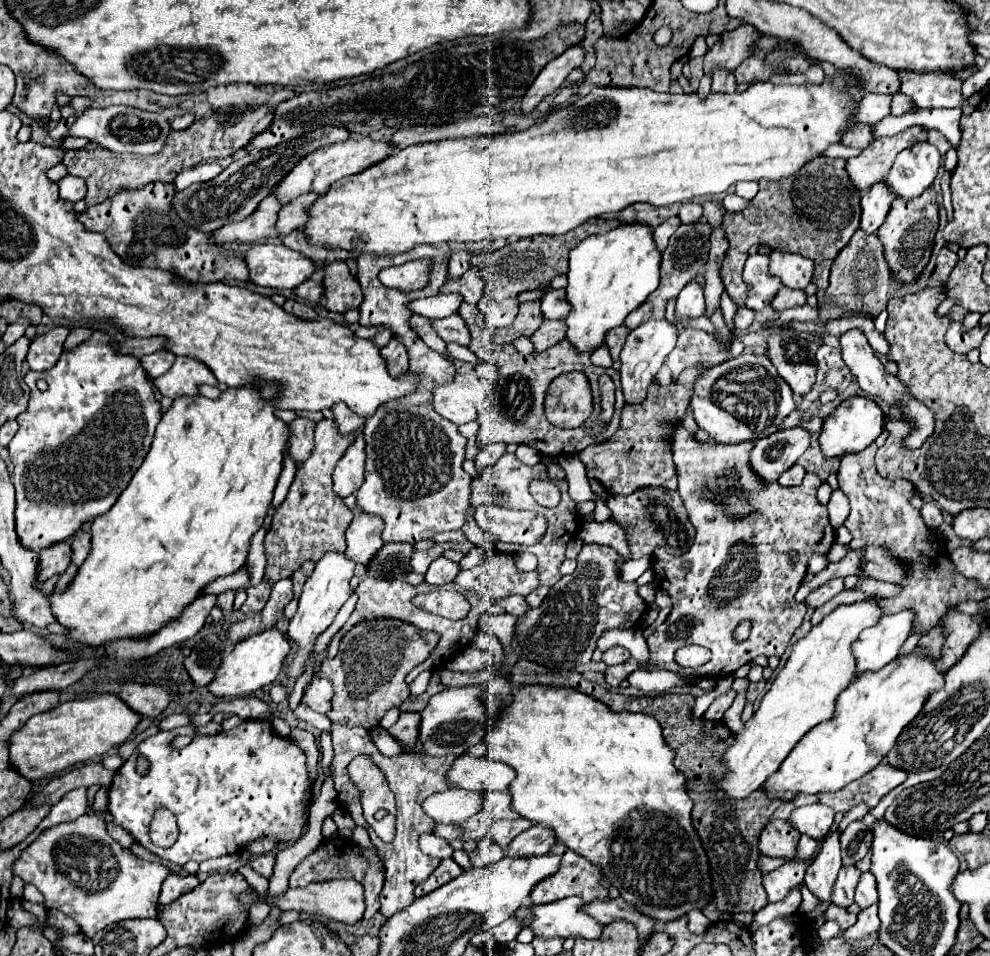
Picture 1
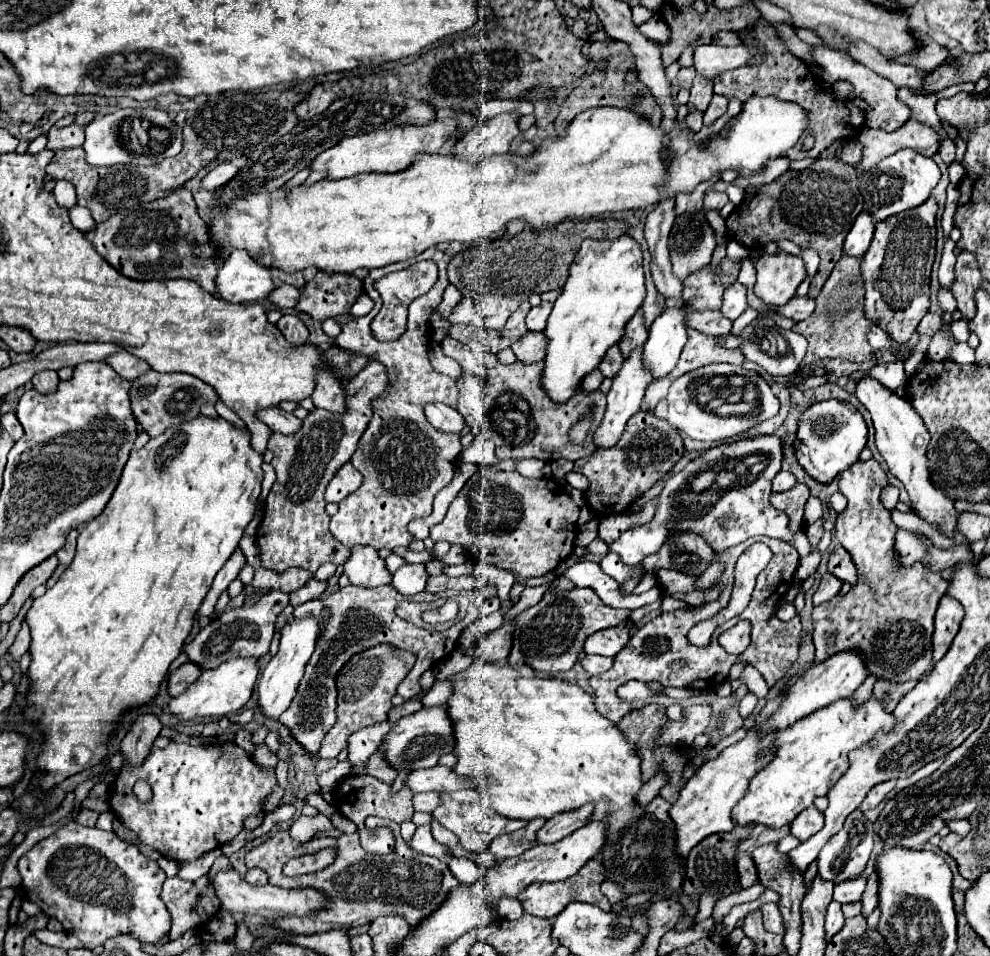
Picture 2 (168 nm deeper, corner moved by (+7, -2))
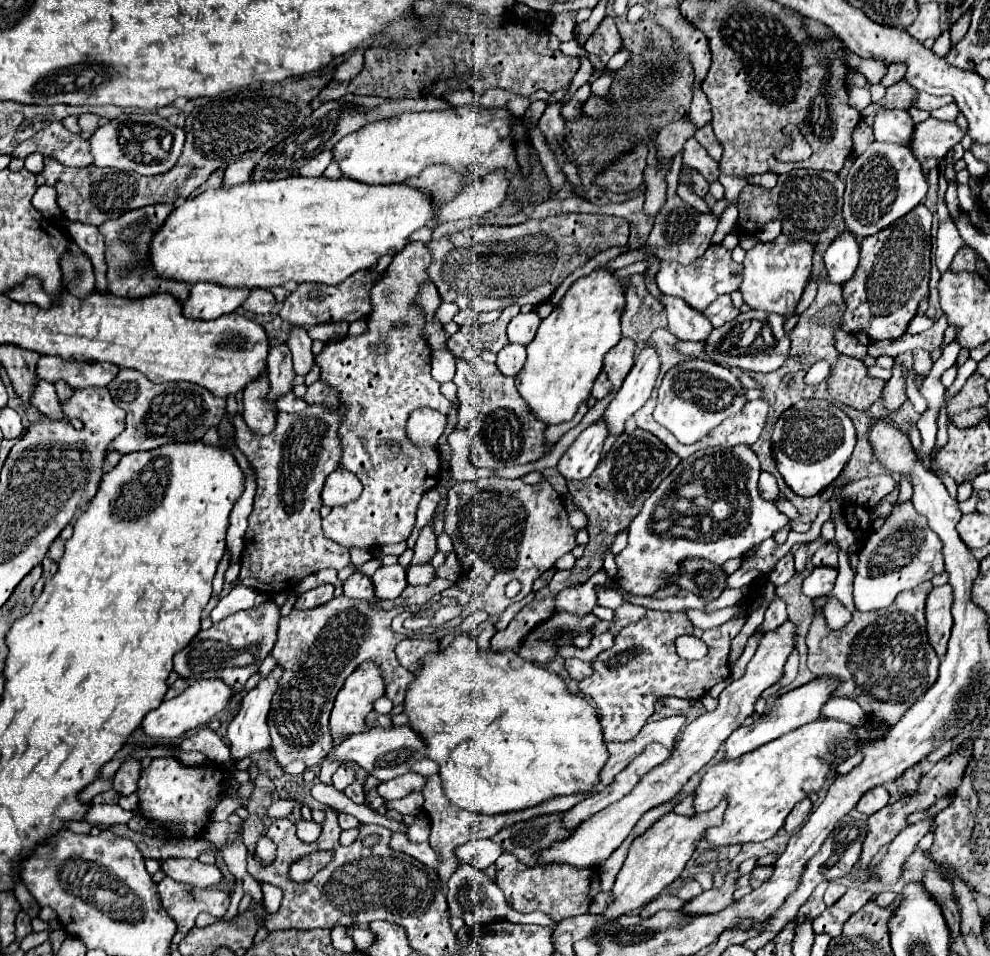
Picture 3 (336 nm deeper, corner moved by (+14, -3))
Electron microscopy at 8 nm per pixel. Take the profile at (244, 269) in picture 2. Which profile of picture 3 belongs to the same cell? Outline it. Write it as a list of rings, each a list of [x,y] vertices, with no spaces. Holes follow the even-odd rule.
[[[197,283],[191,287],[183,303],[183,315],[189,319],[211,321],[221,315],[233,313],[247,299],[249,289],[229,289],[211,283]]]

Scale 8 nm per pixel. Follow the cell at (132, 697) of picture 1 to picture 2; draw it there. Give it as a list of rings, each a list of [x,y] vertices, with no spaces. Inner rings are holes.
[[[140,714],[132,722],[128,734],[122,740],[122,752],[126,756],[126,762],[140,764],[150,752],[150,746],[160,734],[160,730],[162,730],[162,724],[156,714]]]

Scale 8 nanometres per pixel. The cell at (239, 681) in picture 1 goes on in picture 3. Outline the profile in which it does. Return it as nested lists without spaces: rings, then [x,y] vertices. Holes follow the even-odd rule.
[[[221,679],[193,681],[181,695],[177,695],[171,701],[163,701],[155,711],[147,713],[141,723],[141,729],[145,731],[145,735],[155,739],[177,739],[191,729],[207,725],[211,717],[215,717],[219,711],[225,709],[231,697],[233,697],[233,691]]]

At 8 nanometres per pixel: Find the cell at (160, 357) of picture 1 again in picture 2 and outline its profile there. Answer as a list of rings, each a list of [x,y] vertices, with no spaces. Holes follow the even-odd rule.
[[[126,350],[106,358],[106,362],[126,380],[136,380],[140,374],[146,374],[150,370],[148,362],[144,362],[142,358],[136,358],[134,354],[128,354]]]

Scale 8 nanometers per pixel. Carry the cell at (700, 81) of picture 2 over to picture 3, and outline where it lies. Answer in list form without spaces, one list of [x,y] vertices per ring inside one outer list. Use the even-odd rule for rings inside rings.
[[[683,117],[671,125],[667,125],[663,131],[659,131],[657,139],[655,139],[655,151],[657,151],[657,159],[659,161],[667,161],[673,159],[679,151],[683,151],[683,145],[689,137],[693,137],[695,127],[693,123]]]

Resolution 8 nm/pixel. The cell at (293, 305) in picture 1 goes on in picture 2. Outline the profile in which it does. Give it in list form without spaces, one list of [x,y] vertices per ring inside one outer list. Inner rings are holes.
[[[284,314],[284,316],[278,320],[276,326],[282,330],[282,334],[286,336],[286,340],[288,340],[290,344],[308,342],[308,328],[306,328],[306,324],[304,324],[298,316],[294,316],[294,314]]]

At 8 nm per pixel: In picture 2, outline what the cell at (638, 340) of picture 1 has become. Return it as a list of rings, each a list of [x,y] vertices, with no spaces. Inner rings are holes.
[[[636,346],[630,354],[628,354],[628,358],[624,358],[624,362],[622,362],[622,368],[620,368],[620,372],[616,374],[616,378],[614,378],[614,382],[612,382],[612,388],[610,388],[610,392],[608,392],[608,408],[606,408],[606,414],[604,414],[604,422],[598,426],[598,430],[592,434],[592,440],[600,446],[600,448],[610,448],[610,446],[614,446],[618,440],[620,440],[620,436],[622,436],[622,430],[624,430],[624,426],[626,426],[626,422],[628,422],[628,418],[630,416],[634,416],[638,410],[640,410],[640,402],[642,402],[642,396],[644,396],[644,392],[646,392],[646,388],[648,388],[648,384],[650,384],[650,380],[652,380],[652,374],[648,374],[648,370],[644,370],[642,366],[642,360],[644,356],[642,356],[642,346]]]

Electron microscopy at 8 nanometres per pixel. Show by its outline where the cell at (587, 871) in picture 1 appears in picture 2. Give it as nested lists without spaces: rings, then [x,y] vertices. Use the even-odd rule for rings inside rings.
[[[590,860],[582,866],[582,870],[578,874],[574,874],[572,878],[566,878],[566,880],[560,880],[560,882],[536,882],[528,886],[528,890],[524,890],[518,900],[524,908],[524,912],[532,914],[532,916],[542,916],[542,918],[554,918],[556,914],[560,914],[566,904],[578,900],[578,902],[588,902],[588,904],[594,904],[598,908],[602,908],[604,912],[612,910],[608,898],[600,892],[600,884],[604,880],[604,868],[600,864],[600,860]]]

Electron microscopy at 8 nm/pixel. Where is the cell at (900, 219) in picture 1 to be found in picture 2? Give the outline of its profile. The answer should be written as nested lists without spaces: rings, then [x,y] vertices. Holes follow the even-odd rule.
[[[930,196],[918,208],[880,220],[876,224],[872,244],[862,258],[862,276],[866,284],[864,314],[870,320],[874,320],[882,330],[888,330],[888,334],[892,334],[892,340],[896,342],[910,340],[918,322],[922,320],[922,316],[928,312],[928,306],[930,306],[930,270],[934,264],[934,254],[936,254],[936,226],[934,226],[936,210],[938,210],[936,200]]]

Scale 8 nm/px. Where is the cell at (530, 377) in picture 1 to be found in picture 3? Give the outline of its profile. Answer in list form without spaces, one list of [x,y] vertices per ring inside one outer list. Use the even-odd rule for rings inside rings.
[[[481,359],[473,363],[475,373],[481,381],[481,391],[485,405],[481,409],[481,425],[477,435],[471,439],[471,461],[475,467],[485,469],[499,469],[507,465],[523,465],[537,461],[545,455],[545,443],[543,433],[547,429],[545,423],[535,419],[523,401],[523,397],[517,393],[515,377],[505,377],[499,373],[495,365],[489,365]]]

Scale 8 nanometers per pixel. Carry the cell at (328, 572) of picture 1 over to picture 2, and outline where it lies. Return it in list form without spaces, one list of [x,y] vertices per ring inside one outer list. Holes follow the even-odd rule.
[[[292,618],[280,634],[280,646],[276,656],[268,662],[268,666],[262,670],[260,680],[258,680],[258,706],[264,714],[278,718],[284,710],[288,710],[292,698],[296,696],[296,686],[300,684],[300,678],[304,676],[304,666],[308,664],[308,658],[314,652],[318,638],[318,618]]]

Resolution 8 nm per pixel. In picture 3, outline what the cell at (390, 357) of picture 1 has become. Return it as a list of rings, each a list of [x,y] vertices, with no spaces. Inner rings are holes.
[[[321,405],[305,407],[301,413],[277,413],[275,429],[265,435],[257,437],[251,435],[243,417],[235,415],[235,443],[237,447],[247,455],[249,463],[257,471],[257,493],[255,493],[255,505],[249,515],[249,527],[245,531],[245,547],[241,553],[241,575],[237,577],[237,585],[261,591],[265,595],[277,595],[291,591],[303,577],[317,573],[321,569],[343,569],[349,565],[349,551],[345,547],[339,547],[339,543],[333,543],[331,539],[325,539],[321,531],[321,489],[323,481],[329,475],[329,471],[335,471],[339,467],[341,457],[341,441],[337,437],[341,415],[339,409],[325,411]]]

